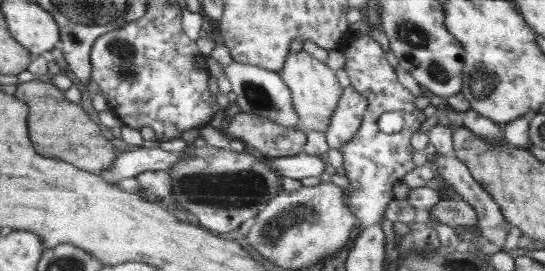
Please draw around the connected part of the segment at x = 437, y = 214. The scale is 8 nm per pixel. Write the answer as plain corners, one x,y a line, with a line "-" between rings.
460,198
456,200
440,200
436,206
429,211
429,222
437,220
442,224
447,224
452,228
455,226
469,226
476,225
478,215
472,206
462,201

